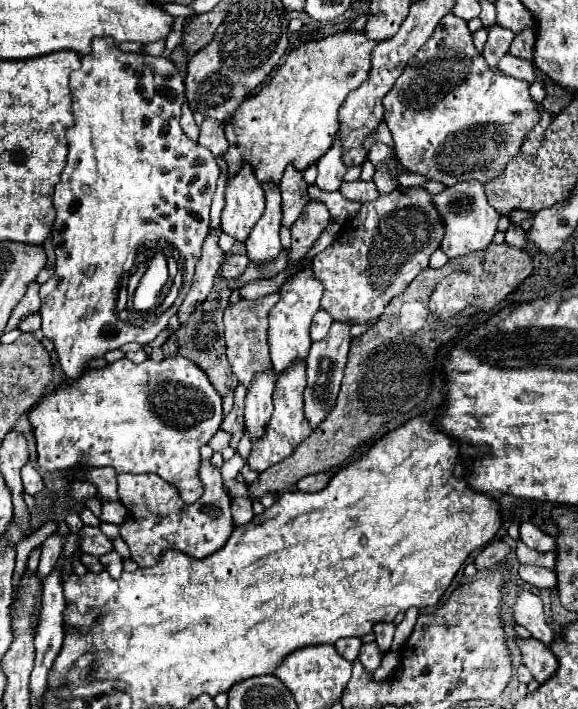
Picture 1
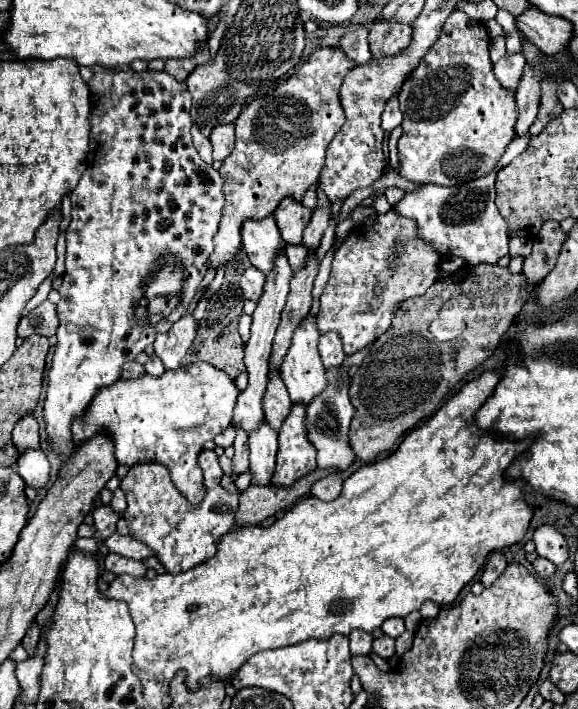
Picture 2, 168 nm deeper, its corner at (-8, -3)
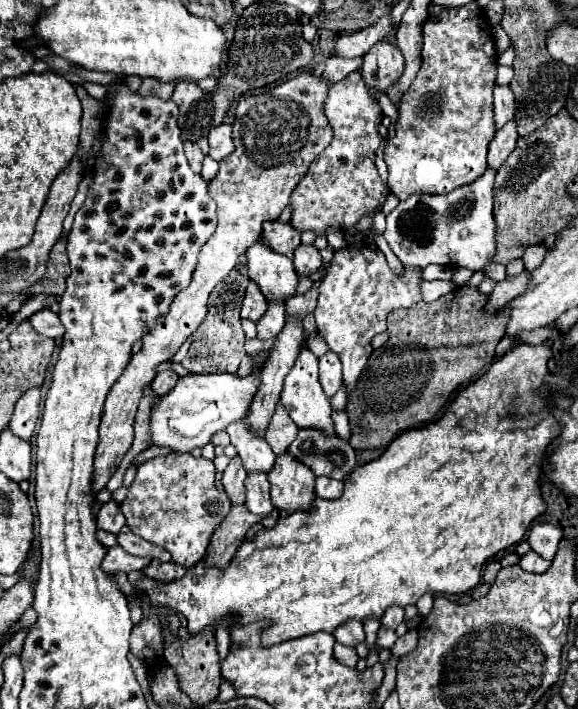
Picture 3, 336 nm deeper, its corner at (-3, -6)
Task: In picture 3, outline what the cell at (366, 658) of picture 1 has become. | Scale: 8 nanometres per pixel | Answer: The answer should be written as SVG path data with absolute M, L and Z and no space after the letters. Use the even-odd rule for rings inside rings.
M380 627L378 629L378 645L380 647L384 647L384 649L392 649L392 645L396 643L396 633L394 633L394 629L386 629L386 627Z

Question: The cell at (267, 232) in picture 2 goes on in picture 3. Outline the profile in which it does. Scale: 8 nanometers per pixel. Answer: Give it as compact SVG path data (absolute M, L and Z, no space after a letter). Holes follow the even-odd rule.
M254 243L248 251L248 275L260 287L266 301L288 301L296 295L298 275L290 259L274 255L270 247Z

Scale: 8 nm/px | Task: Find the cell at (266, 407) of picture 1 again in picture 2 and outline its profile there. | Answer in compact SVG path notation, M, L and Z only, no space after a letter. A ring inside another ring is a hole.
M263 420L263 424L249 434L249 448L251 448L249 470L253 474L253 484L269 484L271 472L275 470L277 430L273 430L267 420Z

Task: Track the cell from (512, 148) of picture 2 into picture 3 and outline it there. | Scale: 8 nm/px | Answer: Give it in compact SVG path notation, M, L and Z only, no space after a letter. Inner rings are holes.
M486 171L474 183L458 187L446 195L414 195L398 203L398 207L386 217L384 239L402 265L420 271L432 263L444 267L466 267L470 271L480 271L490 265L496 233L492 215L494 175L496 171Z

